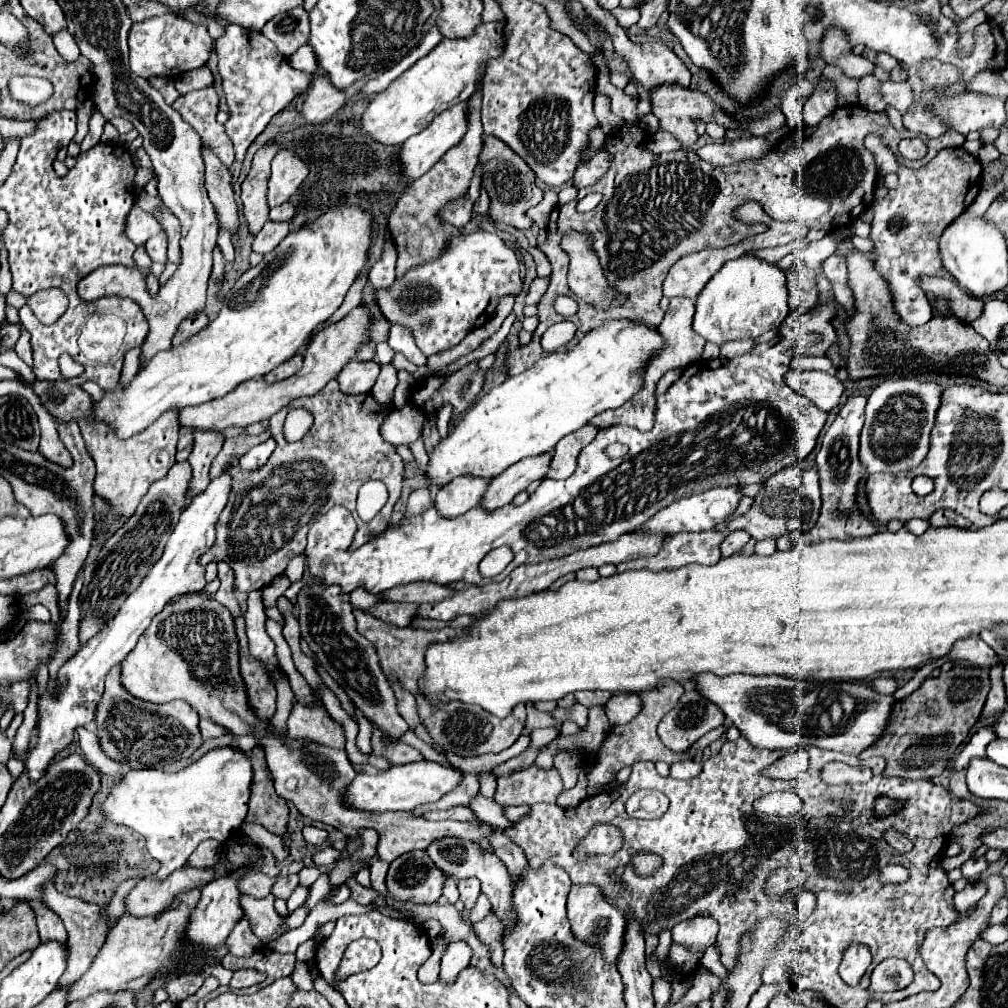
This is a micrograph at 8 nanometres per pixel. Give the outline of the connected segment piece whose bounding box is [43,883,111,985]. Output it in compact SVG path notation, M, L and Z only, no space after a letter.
M53 883L45 885L45 889L43 889L43 903L49 909L53 909L63 919L67 935L69 935L69 939L67 939L69 941L69 967L67 967L65 975L61 975L61 985L75 983L91 967L95 955L101 951L101 945L107 939L107 933L111 929L107 925L107 909L101 907L101 905L95 905L95 903L87 903L87 901L77 899L77 897L61 895L59 891L55 891Z

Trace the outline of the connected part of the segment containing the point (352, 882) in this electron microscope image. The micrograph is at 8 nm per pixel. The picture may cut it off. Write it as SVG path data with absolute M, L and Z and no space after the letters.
M351 877L351 879L347 879L347 883L345 883L349 889L351 889L351 899L353 901L357 901L359 905L371 905L371 903L375 903L377 901L377 897L383 897L379 891L375 891L373 887L369 889L369 887L363 887L361 883L357 883L357 879L355 877Z

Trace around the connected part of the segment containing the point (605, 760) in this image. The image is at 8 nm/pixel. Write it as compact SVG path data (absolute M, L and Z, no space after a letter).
M665 679L665 683L661 683L661 687L657 689L651 689L651 691L643 691L639 693L641 701L643 701L643 707L641 711L637 713L637 717L633 717L629 723L625 725L615 725L609 733L607 733L607 739L603 743L603 749L599 755L593 755L591 757L591 763L595 765L593 767L593 773L589 773L589 789L587 793L589 795L595 795L595 787L601 785L601 783L611 783L615 779L615 773L625 767L625 765L633 765L635 761L665 761L665 763L675 763L675 761L683 761L687 759L683 753L673 753L669 751L659 735L657 735L657 723L661 721L661 717L671 711L675 705L677 705L677 699L683 695L683 685L673 681L673 679Z

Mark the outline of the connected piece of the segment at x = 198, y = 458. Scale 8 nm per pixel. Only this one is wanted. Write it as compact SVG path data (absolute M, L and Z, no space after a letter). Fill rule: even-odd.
M193 431L195 437L195 447L189 455L189 463L193 467L193 481L191 481L191 491L187 495L187 503L193 495L197 495L197 491L203 491L209 485L209 467L213 457L219 453L221 445L223 445L223 433L219 431Z

